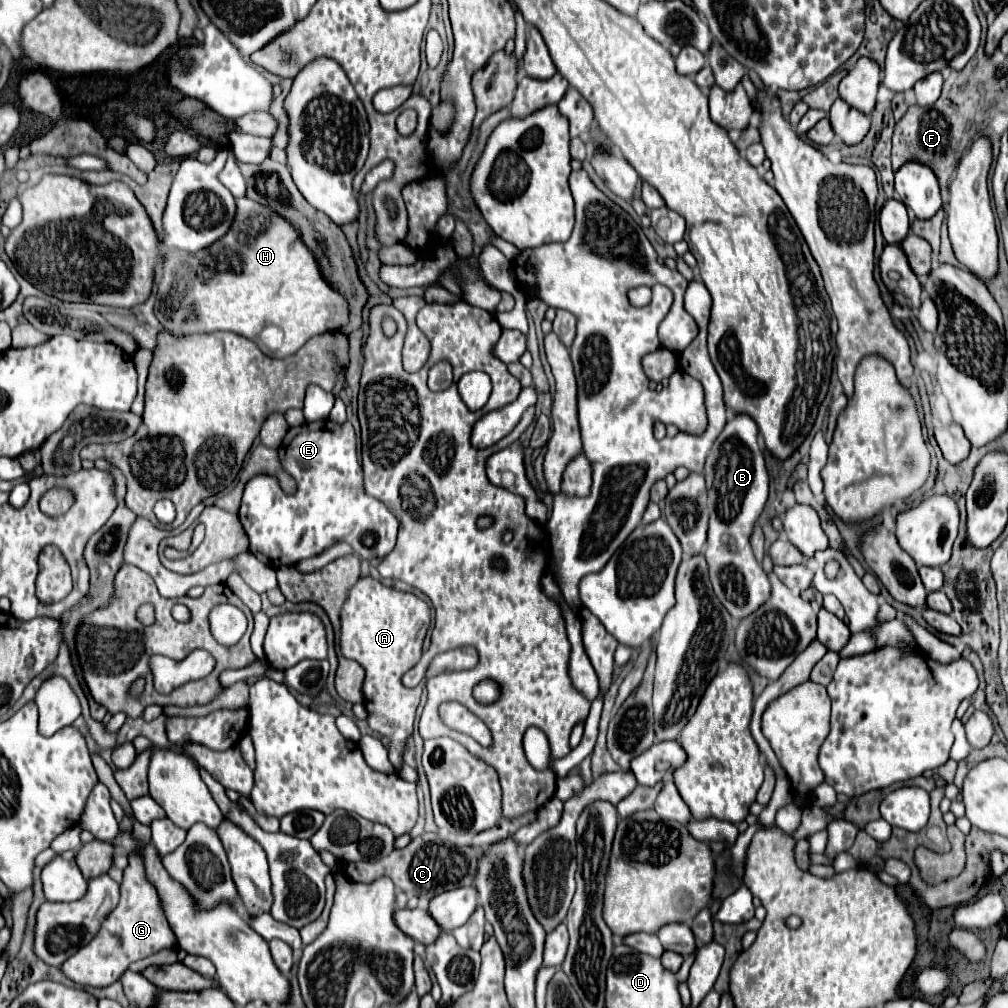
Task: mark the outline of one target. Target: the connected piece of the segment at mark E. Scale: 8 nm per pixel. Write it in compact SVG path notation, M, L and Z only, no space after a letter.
M318 420L318 422L306 422L302 426L290 428L280 446L280 462L288 470L288 474L296 478L298 484L296 494L292 496L284 494L274 476L262 474L262 476L254 476L246 484L242 496L240 522L250 538L250 552L260 562L268 566L298 564L300 560L322 552L326 546L332 546L338 540L348 542L362 560L384 558L388 552L392 552L396 544L398 520L380 500L368 496L364 490L362 484L364 476L358 459L356 432L350 422L334 424L330 420Z

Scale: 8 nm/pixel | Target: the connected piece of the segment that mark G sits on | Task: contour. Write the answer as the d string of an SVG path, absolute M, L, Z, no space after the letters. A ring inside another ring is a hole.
M130 854L128 856L130 864L124 870L124 882L122 882L122 894L120 894L120 904L114 908L114 914L106 920L106 926L98 932L98 938L90 942L90 946L82 946L78 954L68 958L62 964L64 974L74 980L76 984L82 986L110 986L120 976L128 970L128 966L136 960L148 958L164 948L176 948L178 940L176 934L172 932L164 912L162 912L162 902L160 896L146 878L146 864L142 862L142 854Z

